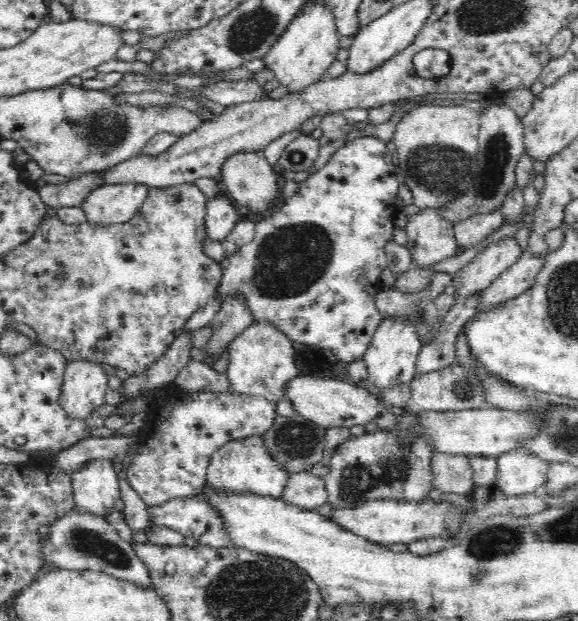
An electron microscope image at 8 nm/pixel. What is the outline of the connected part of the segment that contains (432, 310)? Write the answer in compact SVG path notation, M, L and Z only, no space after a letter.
M437 272L431 285L421 291L402 291L398 287L390 285L383 287L376 294L376 305L384 318L401 318L405 320L407 326L413 326L415 333L418 335L419 342L424 347L436 342L440 335L444 318L440 315L441 310L436 305L436 298L444 292L444 288L451 284L451 275L447 272Z

